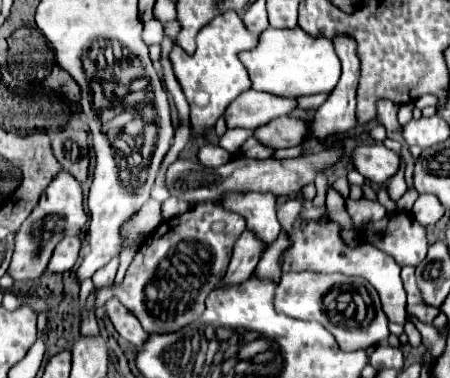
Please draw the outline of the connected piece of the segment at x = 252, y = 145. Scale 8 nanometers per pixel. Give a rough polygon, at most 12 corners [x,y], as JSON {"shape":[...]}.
{"shape":[[256,137],[242,145],[240,155],[268,159],[274,149],[262,145]]}

